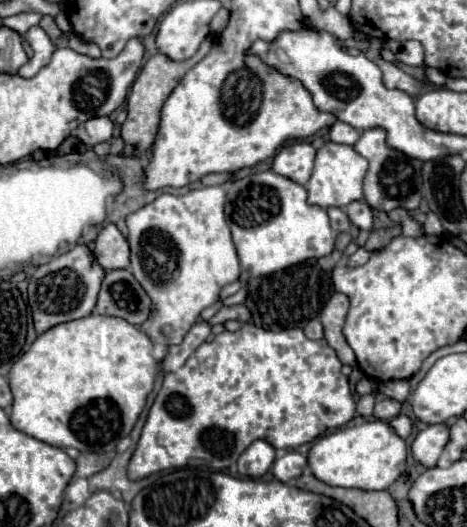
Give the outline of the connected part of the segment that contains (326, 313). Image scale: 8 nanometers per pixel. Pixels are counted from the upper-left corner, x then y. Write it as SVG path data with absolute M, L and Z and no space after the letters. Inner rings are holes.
M335 293L327 305L321 311L321 323L325 329L325 339L327 343L337 351L337 357L351 367L357 367L355 363L355 353L347 345L347 339L343 337L343 323L349 311L349 299L343 293Z

